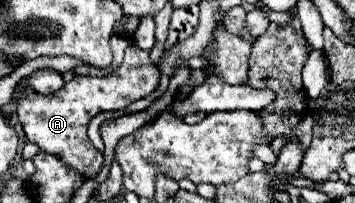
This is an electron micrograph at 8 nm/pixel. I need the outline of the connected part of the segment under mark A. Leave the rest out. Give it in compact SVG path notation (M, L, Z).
M129 45L125 51L123 63L105 77L75 77L73 81L65 83L57 93L51 95L37 95L29 93L27 97L19 99L17 115L23 125L23 131L31 143L37 143L41 151L53 153L63 159L69 167L77 169L81 175L91 177L101 171L103 155L91 145L87 137L89 121L101 113L111 109L125 109L129 103L147 97L159 85L159 69L149 59L149 51L139 49L137 45Z

